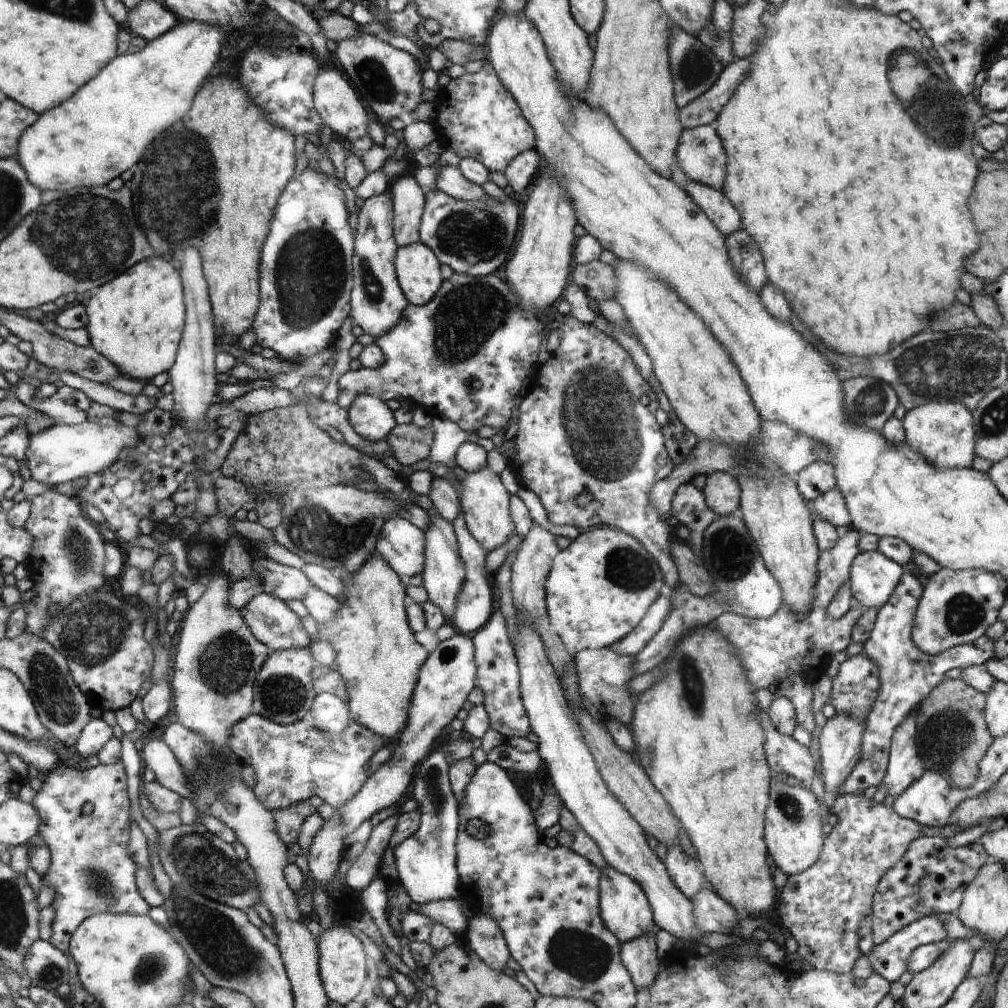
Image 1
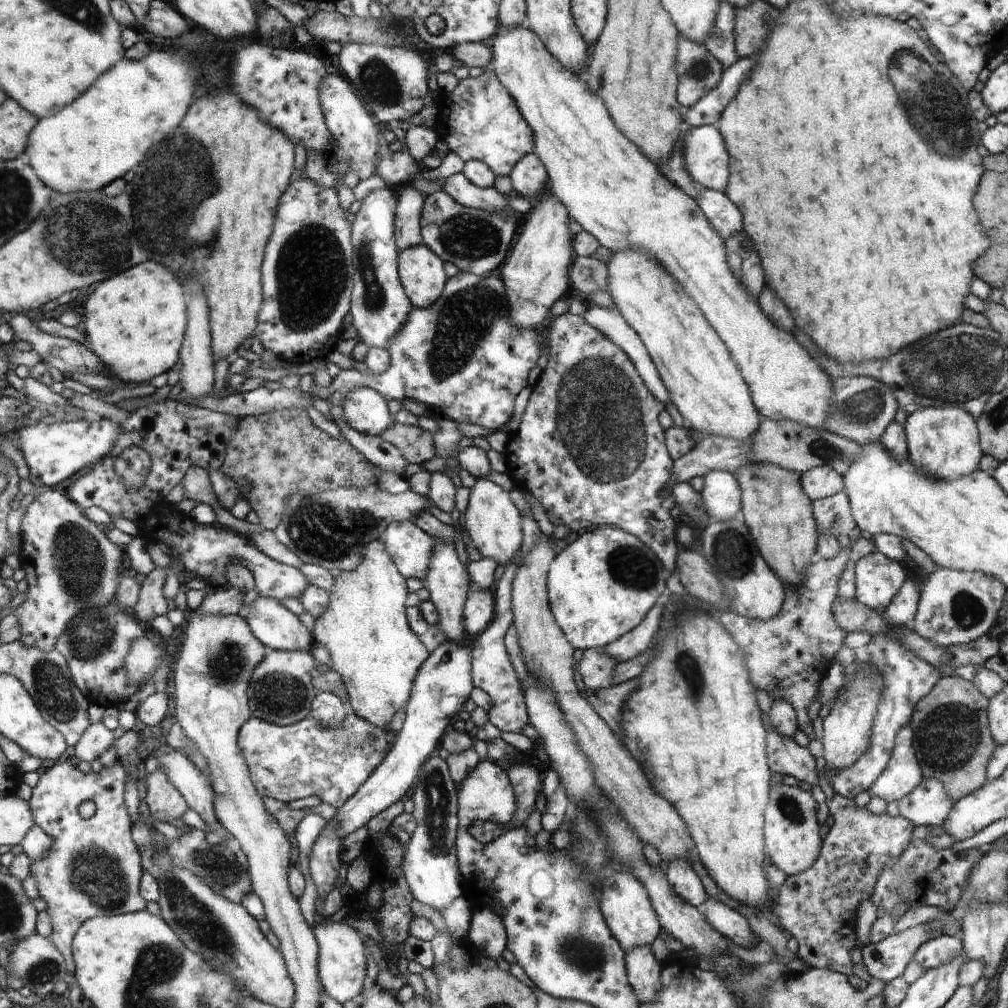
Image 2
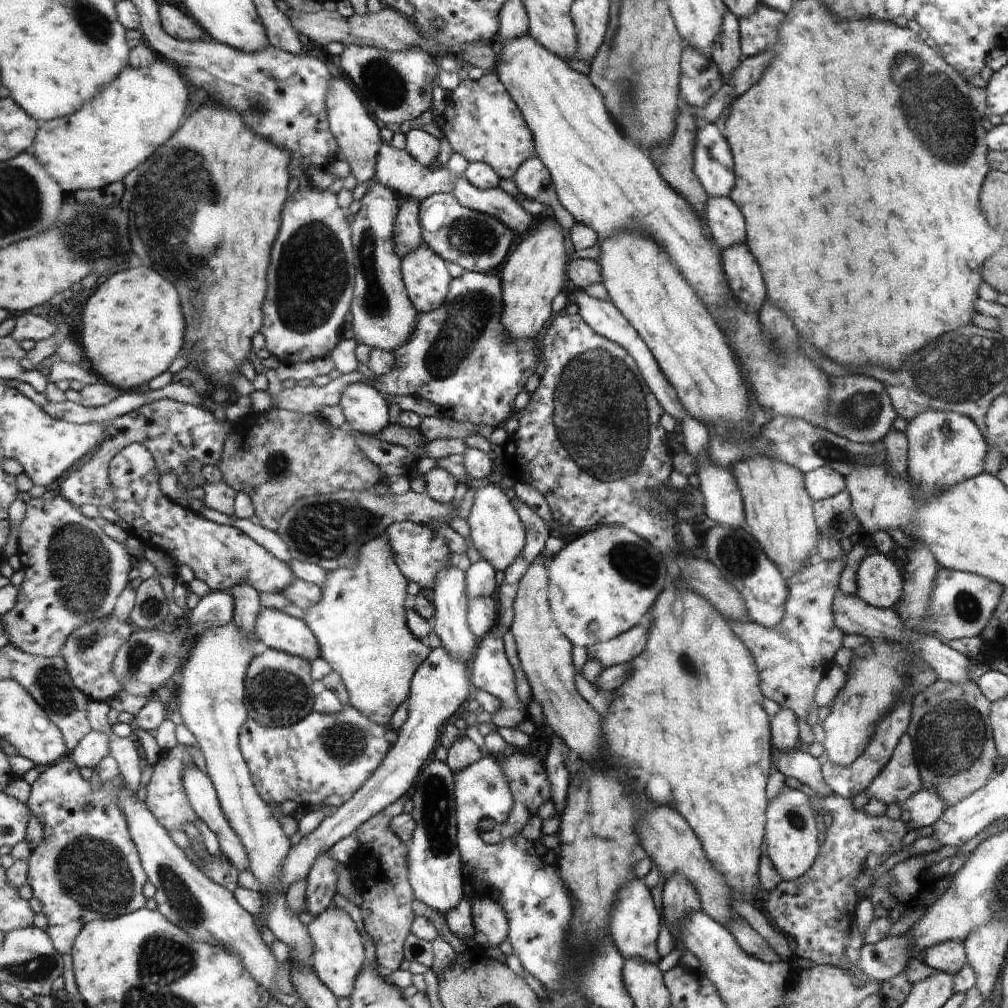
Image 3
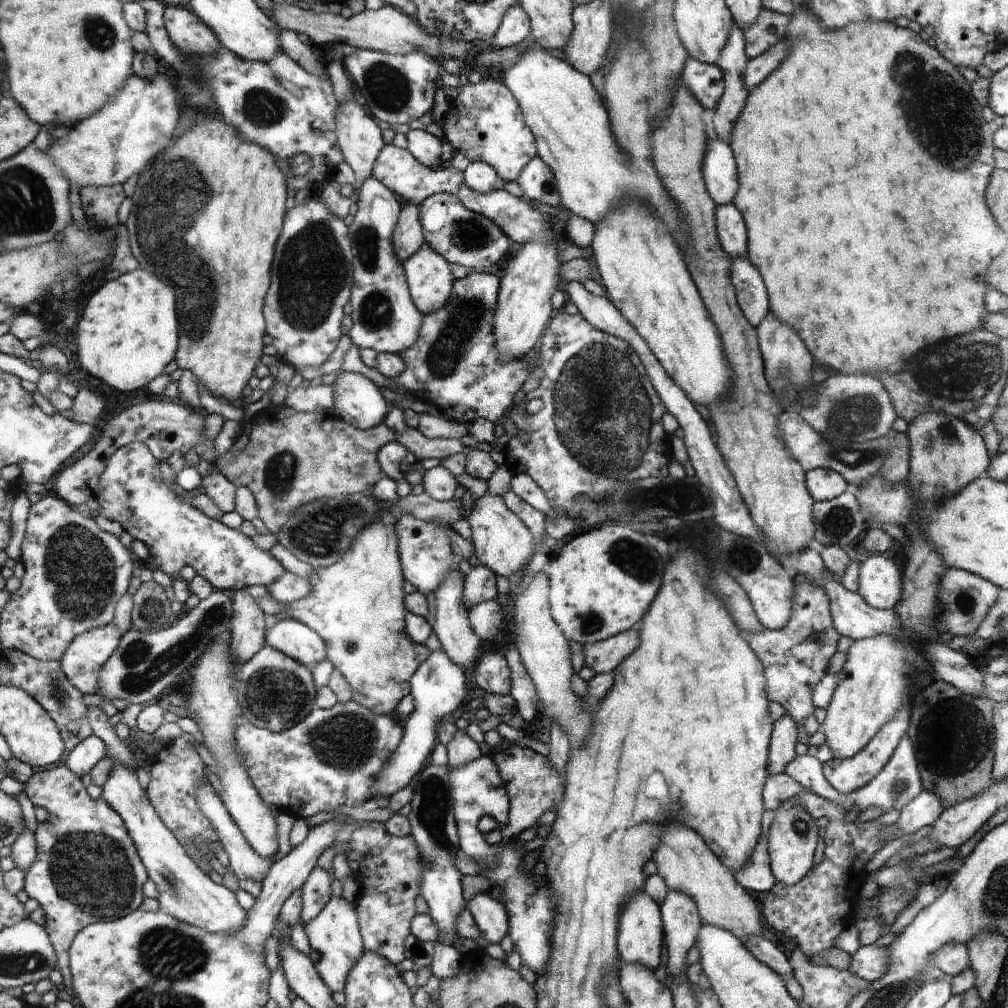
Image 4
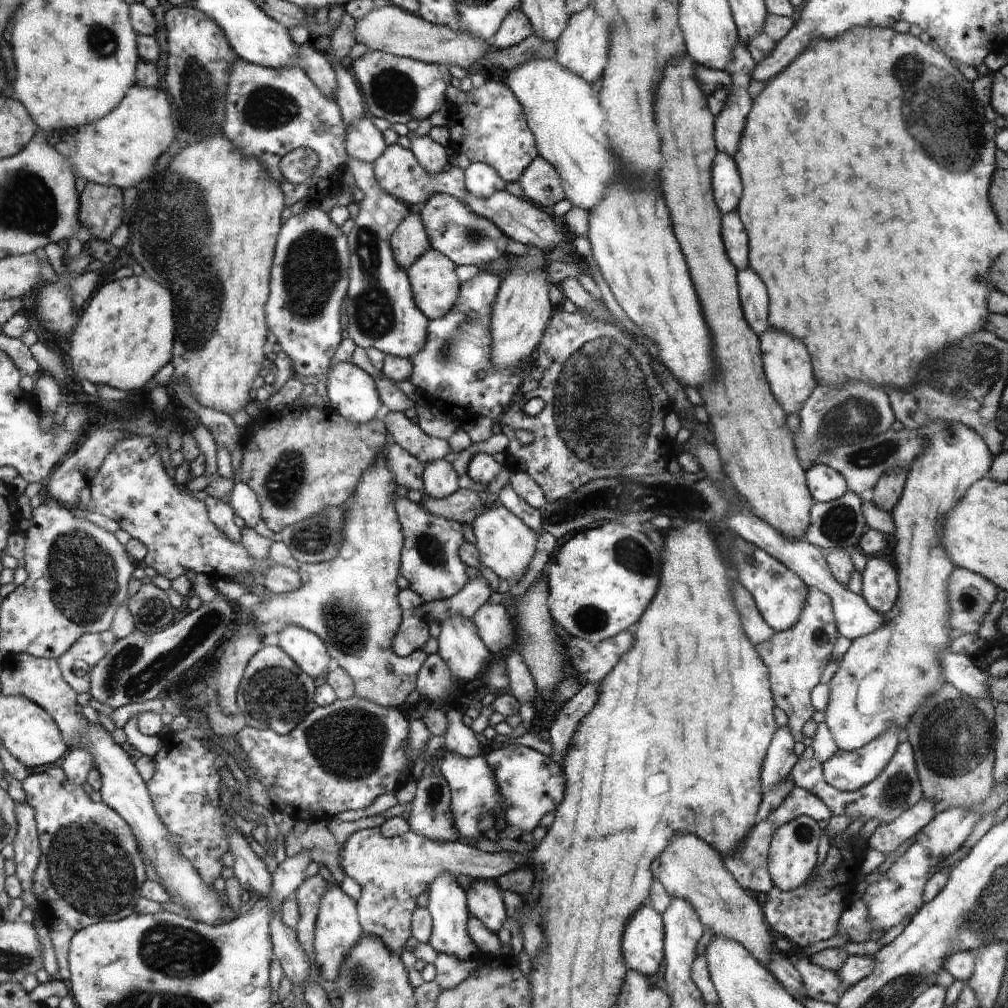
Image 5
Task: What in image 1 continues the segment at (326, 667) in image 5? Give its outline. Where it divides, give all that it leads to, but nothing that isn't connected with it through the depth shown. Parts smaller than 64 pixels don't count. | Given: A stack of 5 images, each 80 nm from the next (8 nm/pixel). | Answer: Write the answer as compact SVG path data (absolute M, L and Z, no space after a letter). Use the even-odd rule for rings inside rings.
M257 591L256 595L241 611L242 619L248 624L249 630L271 652L288 648L305 648L310 645L308 632L305 630L304 620L292 610L288 603L275 598L272 594Z

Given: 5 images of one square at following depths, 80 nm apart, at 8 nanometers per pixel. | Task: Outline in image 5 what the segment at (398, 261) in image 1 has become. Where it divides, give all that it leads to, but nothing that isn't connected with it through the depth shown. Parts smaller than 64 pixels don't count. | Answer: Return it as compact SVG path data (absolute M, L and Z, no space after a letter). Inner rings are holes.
M430 248L414 266L407 270L417 306L428 316L429 320L446 317L459 300L461 286L454 272L456 266L452 264L452 261L441 251Z

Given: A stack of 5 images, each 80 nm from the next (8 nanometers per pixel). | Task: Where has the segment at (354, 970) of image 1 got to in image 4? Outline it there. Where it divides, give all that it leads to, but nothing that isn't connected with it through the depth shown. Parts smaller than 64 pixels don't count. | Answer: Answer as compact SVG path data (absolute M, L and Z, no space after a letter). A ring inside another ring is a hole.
M331 896L320 914L309 923L304 924L304 932L308 936L310 952L307 954L315 964L316 970L324 984L334 992L343 992L353 966L362 958L361 928L358 928L354 906L344 897Z

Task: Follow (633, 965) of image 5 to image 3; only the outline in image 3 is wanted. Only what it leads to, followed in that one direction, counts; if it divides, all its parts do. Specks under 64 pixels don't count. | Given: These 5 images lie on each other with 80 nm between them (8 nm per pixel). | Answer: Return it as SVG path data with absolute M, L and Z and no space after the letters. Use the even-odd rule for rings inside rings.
M634 878L628 882L628 885L619 890L617 902L613 905L609 923L610 940L626 959L638 957L657 965L661 960L656 944L663 912L656 893L651 892L642 880Z

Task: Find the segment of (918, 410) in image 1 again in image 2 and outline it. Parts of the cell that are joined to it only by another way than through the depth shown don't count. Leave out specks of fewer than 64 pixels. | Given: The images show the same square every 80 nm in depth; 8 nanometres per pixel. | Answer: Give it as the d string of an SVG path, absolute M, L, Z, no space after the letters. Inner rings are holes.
M926 406L918 408L916 412L909 414L904 425L907 438L907 456L929 474L938 475L941 478L954 479L964 474L979 470L978 463L984 455L981 447L980 431L976 419L966 410L958 406Z

